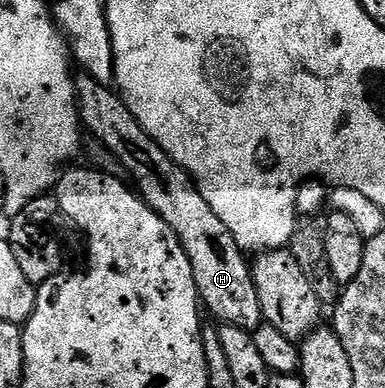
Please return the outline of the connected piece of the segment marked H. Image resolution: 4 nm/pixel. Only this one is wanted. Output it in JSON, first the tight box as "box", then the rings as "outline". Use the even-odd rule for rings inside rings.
{"box":[75,72,265,331],"outline":[[[81,72],[75,78],[75,82],[76,110],[80,112],[81,126],[87,132],[89,129],[92,132],[91,136],[104,144],[112,152],[114,159],[118,159],[118,163],[122,163],[127,180],[134,186],[135,192],[139,193],[140,198],[164,220],[166,227],[174,231],[178,243],[182,243],[182,251],[186,251],[186,259],[190,259],[190,271],[194,271],[194,283],[203,308],[207,312],[209,309],[217,317],[215,320],[220,325],[251,331],[265,324],[262,303],[258,303],[258,291],[254,287],[249,258],[244,258],[247,257],[245,250],[240,248],[234,235],[230,235],[226,223],[222,223],[222,219],[214,215],[214,207],[210,207],[210,203],[202,199],[200,188],[196,186],[190,174],[176,165],[174,159],[170,159],[170,155],[166,155],[166,151],[162,151],[162,147],[158,147],[158,143],[154,143],[154,139],[146,135],[146,131],[142,131],[138,119],[130,115],[130,107],[126,107],[124,98],[111,84],[94,79],[86,72]]]}

